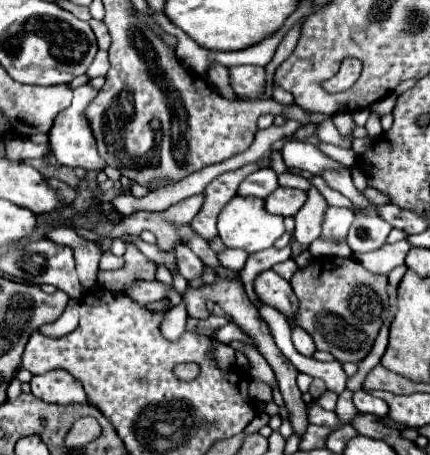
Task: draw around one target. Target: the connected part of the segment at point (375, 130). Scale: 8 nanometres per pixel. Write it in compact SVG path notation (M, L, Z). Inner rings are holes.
M370 114L365 128L370 138L379 138L383 134L380 118L377 115Z

